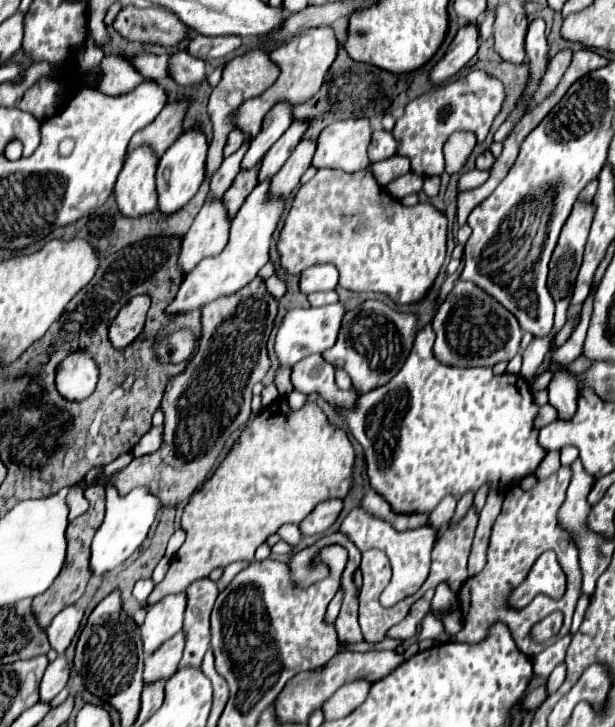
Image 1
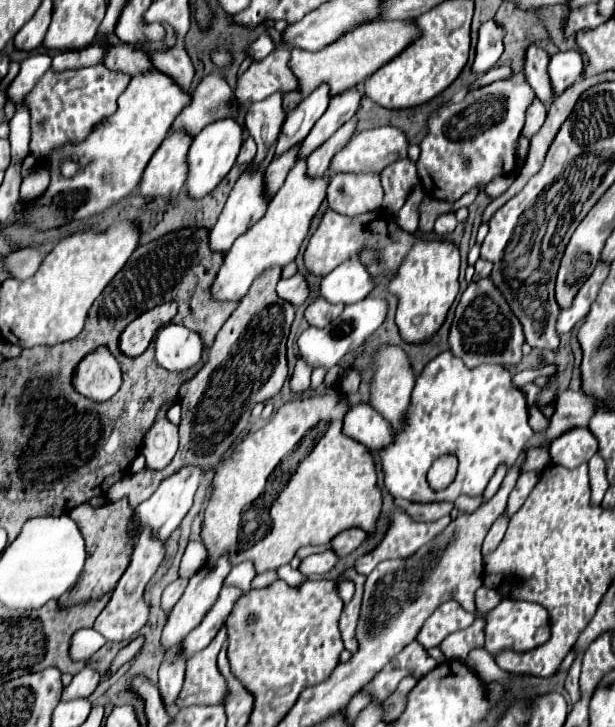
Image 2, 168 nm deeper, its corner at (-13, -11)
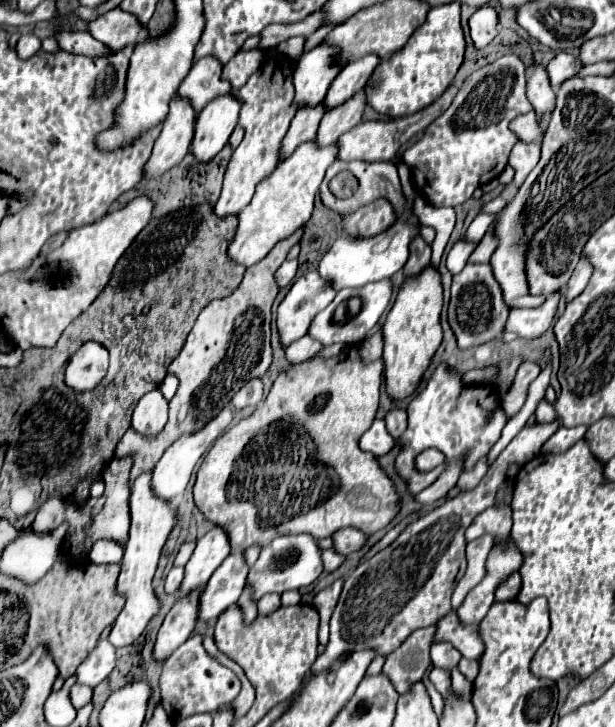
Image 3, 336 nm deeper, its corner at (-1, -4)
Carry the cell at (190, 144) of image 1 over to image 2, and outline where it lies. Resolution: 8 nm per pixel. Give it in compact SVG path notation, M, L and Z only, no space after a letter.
M218 119L218 121L210 123L204 131L200 131L194 137L194 141L192 141L190 149L188 149L188 157L186 157L188 179L184 183L186 193L192 199L200 199L200 197L206 197L208 193L212 193L212 189L216 189L216 185L232 169L232 165L234 165L234 161L238 157L240 145L244 141L242 133L244 133L244 129L240 125L236 125L234 119Z

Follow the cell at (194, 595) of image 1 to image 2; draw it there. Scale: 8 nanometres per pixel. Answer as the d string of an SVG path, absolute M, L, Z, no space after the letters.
M222 625L220 633L212 639L212 643L186 663L184 687L176 701L178 707L222 703L226 683L216 667L216 655L220 653L224 641L226 641L226 627Z

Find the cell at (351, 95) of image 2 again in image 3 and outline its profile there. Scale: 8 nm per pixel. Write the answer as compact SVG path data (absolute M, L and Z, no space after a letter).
M368 54L364 58L358 58L356 62L346 64L344 70L332 82L332 88L328 90L324 104L328 108L336 108L344 100L352 98L360 88L364 88L364 84L368 82L368 78L372 76L378 64L380 64L380 58L376 54Z

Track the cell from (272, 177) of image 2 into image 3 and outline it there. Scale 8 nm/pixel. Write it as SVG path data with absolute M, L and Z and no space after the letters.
M322 102L316 106L302 106L296 112L288 134L282 140L282 158L290 156L298 144L316 138L316 130L318 130L324 114L326 114L326 106Z

